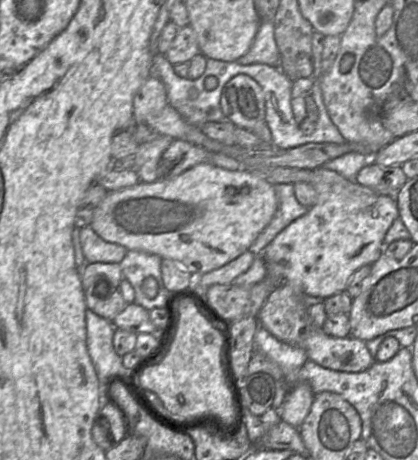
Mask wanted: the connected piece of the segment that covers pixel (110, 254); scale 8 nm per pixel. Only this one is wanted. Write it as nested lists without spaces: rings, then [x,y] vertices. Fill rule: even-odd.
[[[91,225],[80,229],[80,241],[87,263],[120,264],[129,251],[124,246],[103,240]]]

